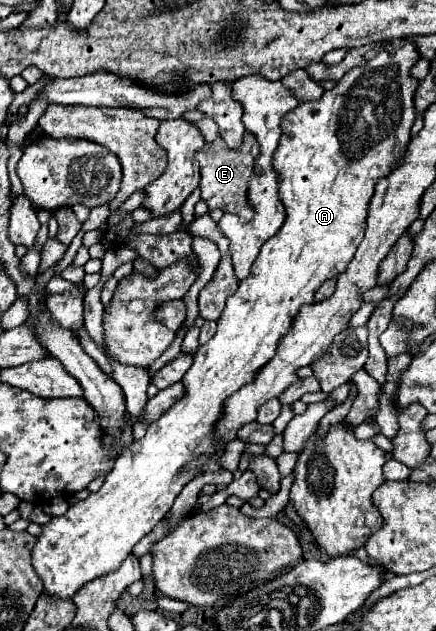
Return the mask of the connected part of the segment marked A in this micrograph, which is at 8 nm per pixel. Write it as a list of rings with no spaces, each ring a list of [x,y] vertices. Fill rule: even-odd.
[[[397,39],[383,47],[375,47],[365,55],[365,65],[347,71],[347,75],[343,75],[331,91],[325,91],[321,99],[301,103],[283,117],[283,135],[277,151],[273,153],[273,165],[277,171],[279,197],[285,205],[287,219],[279,233],[263,243],[261,253],[253,263],[253,277],[243,279],[237,293],[227,299],[227,307],[217,321],[217,333],[213,339],[209,339],[205,345],[199,345],[193,365],[183,377],[185,397],[171,407],[171,411],[165,411],[161,419],[153,421],[143,439],[135,441],[131,447],[127,447],[127,451],[123,451],[97,493],[91,493],[87,499],[71,505],[65,515],[53,517],[47,525],[43,525],[43,533],[37,537],[31,557],[47,593],[57,597],[75,595],[75,591],[79,591],[91,579],[115,571],[131,553],[135,543],[151,533],[151,529],[171,509],[181,489],[193,479],[191,471],[185,469],[187,463],[201,453],[215,451],[213,423],[221,417],[225,397],[253,381],[257,369],[275,355],[279,337],[289,331],[299,307],[313,303],[315,289],[325,279],[337,277],[347,269],[359,243],[363,241],[363,219],[367,217],[367,203],[375,191],[375,185],[395,169],[395,163],[403,159],[403,153],[411,141],[409,129],[417,117],[413,105],[417,79],[411,75],[411,69],[419,59],[419,49],[411,39]],[[369,97],[383,97],[383,115],[379,115],[377,125],[365,125],[365,119],[359,119],[359,101]]]

